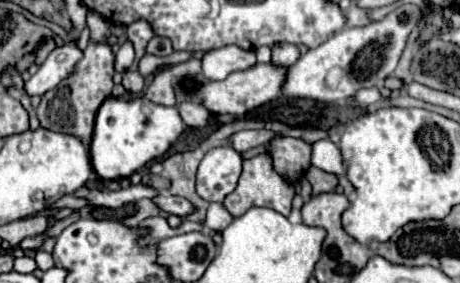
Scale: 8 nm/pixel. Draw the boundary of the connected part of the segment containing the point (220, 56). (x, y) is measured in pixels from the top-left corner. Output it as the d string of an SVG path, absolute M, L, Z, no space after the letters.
M225 45L219 49L211 49L201 59L203 75L211 81L221 81L223 77L227 77L227 73L233 73L233 71L251 69L255 63L257 63L255 53L239 49L237 45Z

